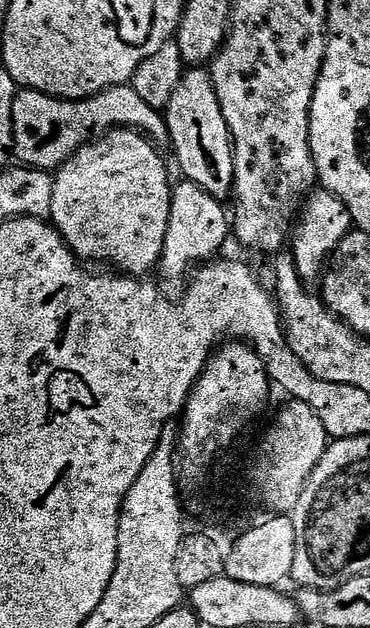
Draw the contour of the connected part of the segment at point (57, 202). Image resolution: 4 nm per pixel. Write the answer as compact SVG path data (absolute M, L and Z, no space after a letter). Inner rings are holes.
M114 129L91 141L73 153L63 165L59 166L54 173L54 203L52 204L51 224L62 234L68 248L76 254L81 262L109 261L109 266L115 267L121 274L143 278L151 269L155 270L160 264L160 256L166 243L166 227L170 223L170 203L172 202L173 182L168 182L168 169L160 158L161 150L153 142L149 141L143 133L134 129Z

